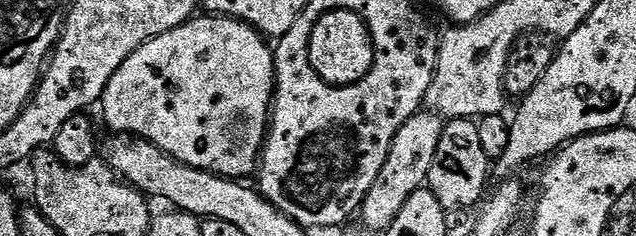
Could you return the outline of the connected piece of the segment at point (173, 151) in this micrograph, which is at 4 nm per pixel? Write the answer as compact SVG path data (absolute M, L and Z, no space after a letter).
M194 16L184 22L179 28L171 32L163 32L163 36L155 36L147 44L143 44L123 64L119 64L119 72L111 76L107 88L103 92L99 103L99 110L105 113L105 122L117 133L117 136L136 136L138 139L155 144L163 152L167 152L175 160L187 164L191 168L206 170L212 174L220 174L222 178L234 180L248 179L248 174L253 174L261 162L261 154L267 137L267 127L271 121L273 108L273 95L275 93L275 50L255 27L245 22L236 22L234 18L220 16Z

